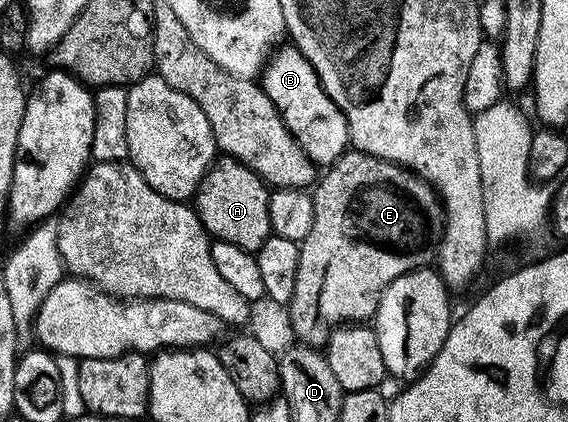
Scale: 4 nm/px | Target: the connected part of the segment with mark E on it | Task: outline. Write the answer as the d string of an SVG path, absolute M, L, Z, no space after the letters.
M349 150L343 156L339 156L336 163L331 165L325 172L328 173L325 176L323 173L315 185L315 188L317 187L316 192L311 193L314 222L312 223L310 234L306 234L306 238L299 241L298 279L294 282L294 298L290 298L290 302L286 305L295 339L301 345L307 345L317 350L323 349L327 345L329 336L332 335L337 326L348 326L353 322L371 321L376 315L382 294L390 286L390 282L402 278L408 272L416 272L420 268L429 267L435 261L438 225L444 218L443 207L433 188L409 172L408 169L402 168L398 164L391 164L388 160L371 156L365 152Z

